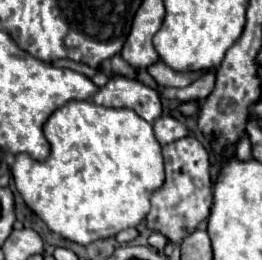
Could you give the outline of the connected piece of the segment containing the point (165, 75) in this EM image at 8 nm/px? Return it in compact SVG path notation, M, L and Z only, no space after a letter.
M154 62L148 68L148 74L158 82L158 86L176 86L176 88L184 88L188 86L192 80L196 80L200 76L200 72L188 72L188 74L180 74L170 70L164 62Z

